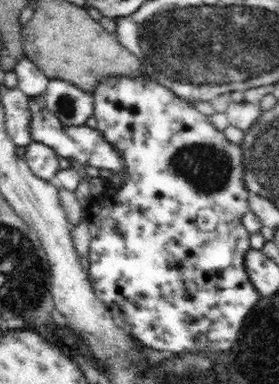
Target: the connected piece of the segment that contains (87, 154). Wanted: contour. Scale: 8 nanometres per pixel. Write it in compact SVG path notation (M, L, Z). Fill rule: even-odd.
M30 96L29 108L32 117L32 140L34 142L44 143L44 145L54 150L58 156L67 160L78 161L80 165L92 165L92 167L97 167L98 169L108 169L116 171L116 173L123 173L125 165L122 160L122 154L104 139L98 129L90 129L87 125L78 128L62 126L60 120L48 109L43 96Z

